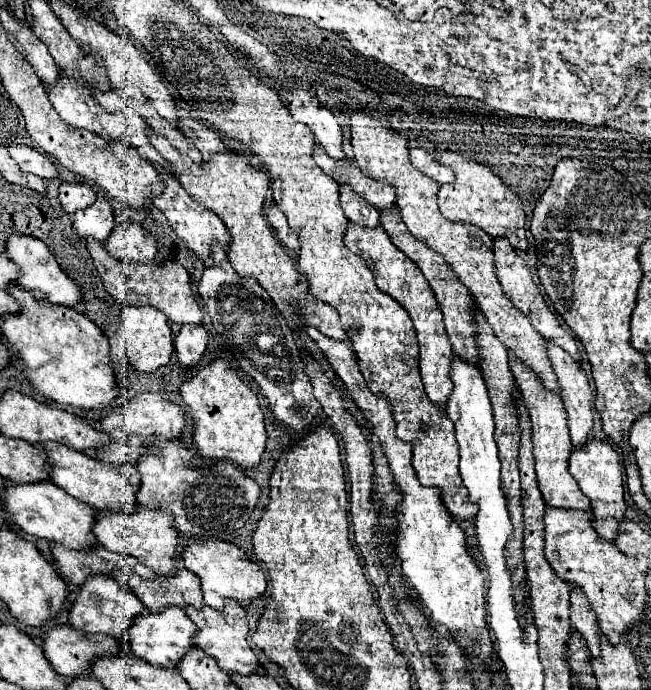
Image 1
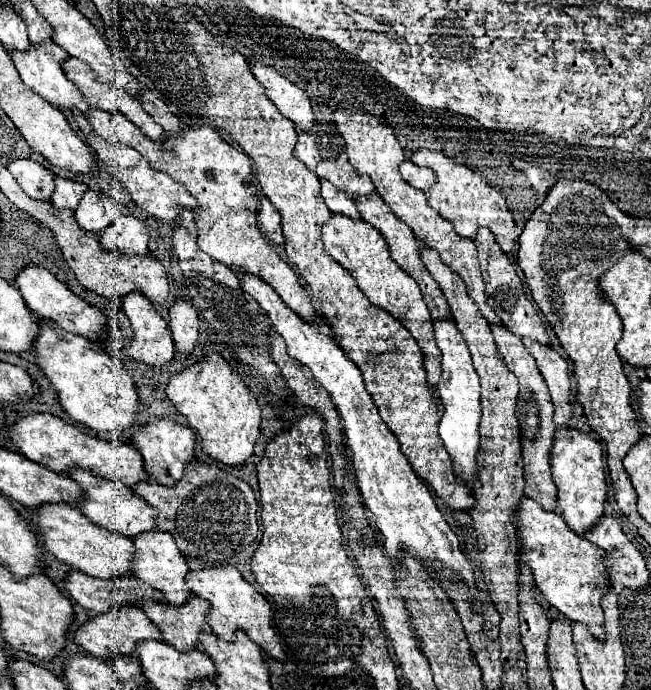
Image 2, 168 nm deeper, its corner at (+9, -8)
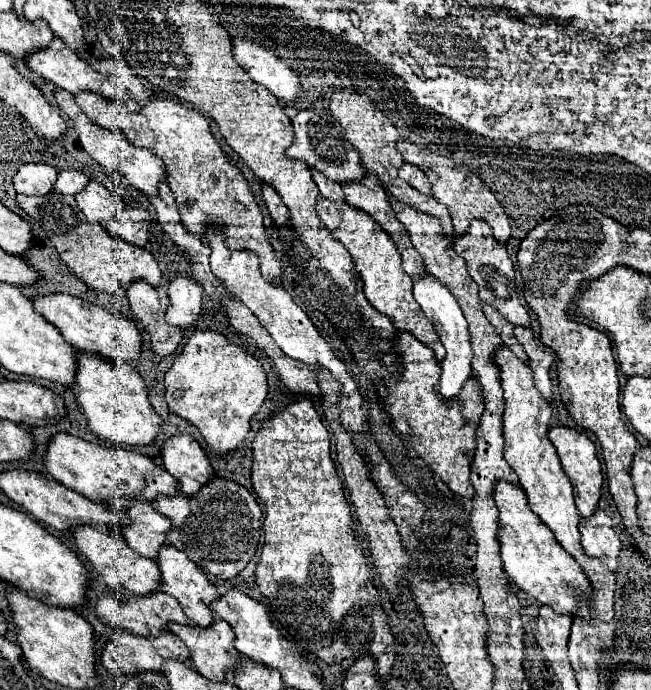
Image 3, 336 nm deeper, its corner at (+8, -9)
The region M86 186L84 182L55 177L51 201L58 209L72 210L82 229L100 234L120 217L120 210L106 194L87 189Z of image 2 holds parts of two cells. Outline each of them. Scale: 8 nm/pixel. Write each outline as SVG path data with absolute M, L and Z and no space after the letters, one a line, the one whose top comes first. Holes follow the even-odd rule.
M55 177L55 188L51 197L52 204L56 208L68 208L75 210L82 199L87 185L84 182L75 182L68 178Z
M85 189L82 199L73 210L76 221L82 229L100 234L120 217L116 202L102 192Z

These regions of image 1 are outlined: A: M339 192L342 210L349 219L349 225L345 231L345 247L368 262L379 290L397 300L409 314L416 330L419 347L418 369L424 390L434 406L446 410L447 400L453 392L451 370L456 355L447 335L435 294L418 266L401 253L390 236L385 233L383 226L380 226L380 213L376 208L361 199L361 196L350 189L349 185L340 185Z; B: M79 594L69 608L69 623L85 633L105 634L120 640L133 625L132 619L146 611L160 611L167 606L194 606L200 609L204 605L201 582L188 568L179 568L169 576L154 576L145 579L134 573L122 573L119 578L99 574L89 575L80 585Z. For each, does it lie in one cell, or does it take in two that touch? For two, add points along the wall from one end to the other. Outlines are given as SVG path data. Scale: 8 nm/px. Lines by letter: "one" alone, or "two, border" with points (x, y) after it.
A: two, border (349, 222), (369, 227), (379, 225)
B: two, border (119, 578), (132, 591), (146, 610)

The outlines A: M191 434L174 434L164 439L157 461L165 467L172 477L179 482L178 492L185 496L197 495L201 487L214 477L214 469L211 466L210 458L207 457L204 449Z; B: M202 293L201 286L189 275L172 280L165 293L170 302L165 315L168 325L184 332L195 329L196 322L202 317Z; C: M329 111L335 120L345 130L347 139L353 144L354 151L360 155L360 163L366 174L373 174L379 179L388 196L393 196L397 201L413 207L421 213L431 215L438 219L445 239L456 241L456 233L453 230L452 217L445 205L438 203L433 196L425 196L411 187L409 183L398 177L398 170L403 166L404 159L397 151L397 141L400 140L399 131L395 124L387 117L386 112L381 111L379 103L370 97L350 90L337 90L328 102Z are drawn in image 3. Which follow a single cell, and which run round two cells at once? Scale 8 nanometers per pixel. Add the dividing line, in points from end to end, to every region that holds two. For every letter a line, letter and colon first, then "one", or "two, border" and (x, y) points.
A: one
B: one
C: one

